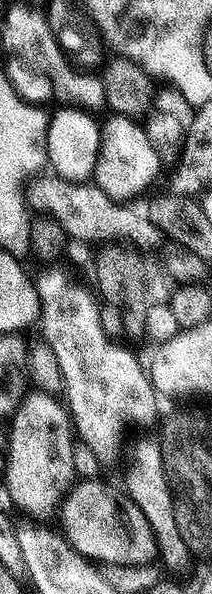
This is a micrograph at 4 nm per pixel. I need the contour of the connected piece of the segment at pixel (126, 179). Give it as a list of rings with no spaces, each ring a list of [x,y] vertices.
[[[111,113],[109,117],[107,122],[101,123],[102,139],[100,140],[100,152],[96,160],[93,181],[110,198],[134,200],[137,194],[144,193],[157,180],[158,169],[162,166],[161,160],[158,159],[160,151],[157,146],[152,144],[152,140],[148,140],[145,125],[141,121],[126,118],[124,115],[116,113]]]

